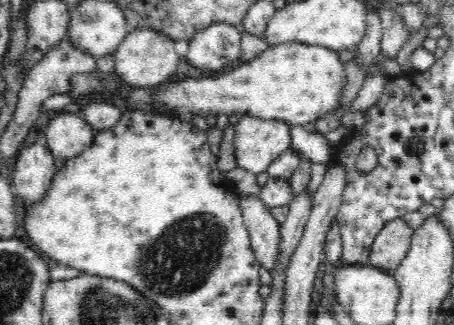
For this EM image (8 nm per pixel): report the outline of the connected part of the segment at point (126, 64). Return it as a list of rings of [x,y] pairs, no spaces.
[[[132,28],[128,36],[120,43],[117,51],[113,54],[115,61],[114,73],[120,80],[136,86],[147,88],[148,86],[160,87],[168,81],[168,77],[176,71],[180,56],[174,48],[175,41],[162,33],[150,28]]]

